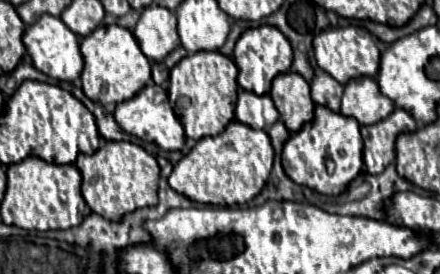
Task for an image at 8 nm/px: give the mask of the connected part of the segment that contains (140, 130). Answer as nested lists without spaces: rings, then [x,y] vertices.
[[[149,82],[143,90],[139,90],[131,100],[119,102],[115,106],[115,122],[127,132],[133,134],[145,142],[155,142],[157,146],[161,146],[163,150],[181,150],[185,144],[185,134],[183,134],[183,126],[179,122],[179,118],[173,112],[173,106],[169,102],[167,92],[157,86],[155,82]]]

